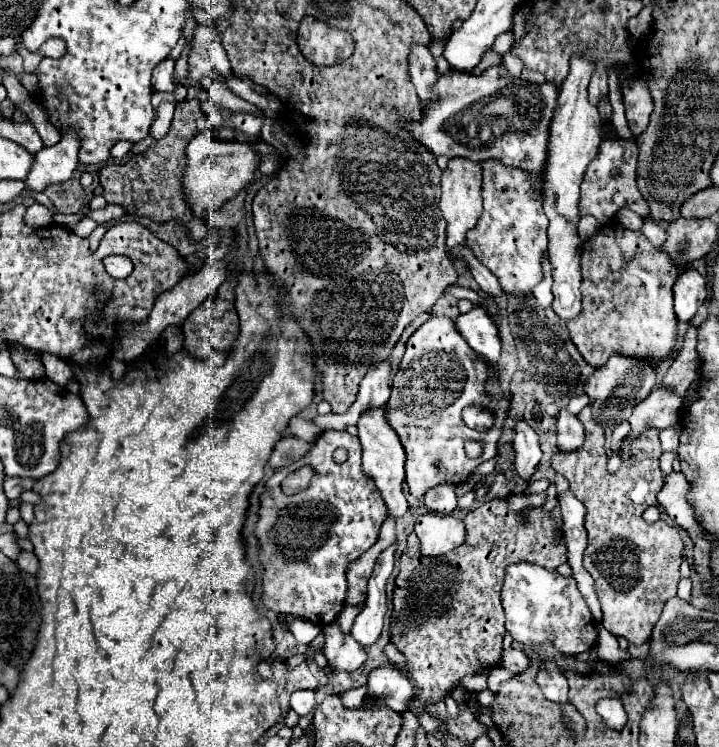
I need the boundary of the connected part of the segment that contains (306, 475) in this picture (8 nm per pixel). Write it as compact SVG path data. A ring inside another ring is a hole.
M303 466L297 472L291 472L283 482L281 488L285 494L297 494L301 490L305 490L309 486L309 482L315 478L315 468L311 466Z

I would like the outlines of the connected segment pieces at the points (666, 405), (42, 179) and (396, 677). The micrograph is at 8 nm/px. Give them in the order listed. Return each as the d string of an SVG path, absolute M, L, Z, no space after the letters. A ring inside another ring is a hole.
M657 386L641 404L637 404L629 418L631 432L625 436L621 444L621 460L625 464L631 464L633 462L633 452L631 452L633 442L639 440L643 432L647 432L649 428L663 430L675 424L679 418L681 406L683 406L683 398L665 386Z
M67 128L55 146L43 148L35 154L35 164L25 186L33 188L35 192L43 192L49 184L69 180L79 162L81 142L79 132L75 128Z
M381 666L369 672L367 696L369 700L381 700L395 712L405 712L407 700L411 700L411 682L397 666Z

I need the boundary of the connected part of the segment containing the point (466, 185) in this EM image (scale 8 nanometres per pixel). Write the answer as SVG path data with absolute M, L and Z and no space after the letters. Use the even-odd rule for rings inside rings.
M451 158L441 176L441 202L439 208L447 220L447 246L453 248L465 242L467 230L471 230L481 212L483 212L483 196L481 196L481 164L467 158Z

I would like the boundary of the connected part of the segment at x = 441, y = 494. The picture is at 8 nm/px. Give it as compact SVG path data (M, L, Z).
M439 484L425 492L423 502L425 502L427 510L431 510L431 512L451 514L457 508L457 494L455 494L455 488L451 488L449 484Z

